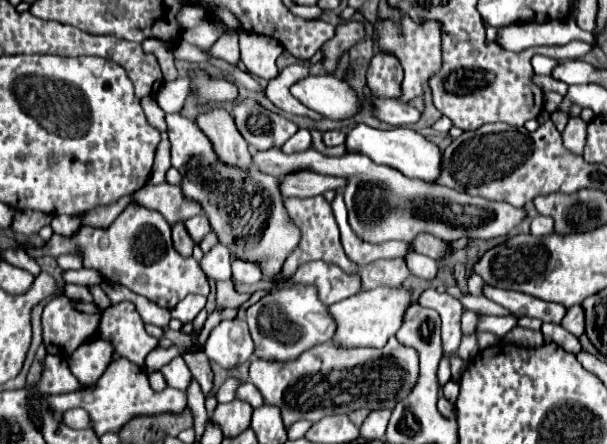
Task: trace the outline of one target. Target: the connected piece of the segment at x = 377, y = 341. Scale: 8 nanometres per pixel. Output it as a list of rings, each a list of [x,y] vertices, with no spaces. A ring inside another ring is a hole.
[[[380,286],[376,290],[358,292],[342,302],[328,306],[330,316],[338,324],[338,328],[332,336],[332,344],[340,344],[340,348],[356,348],[356,346],[382,348],[386,344],[388,336],[394,336],[398,332],[408,304],[410,304],[410,292],[406,292],[404,288]]]

